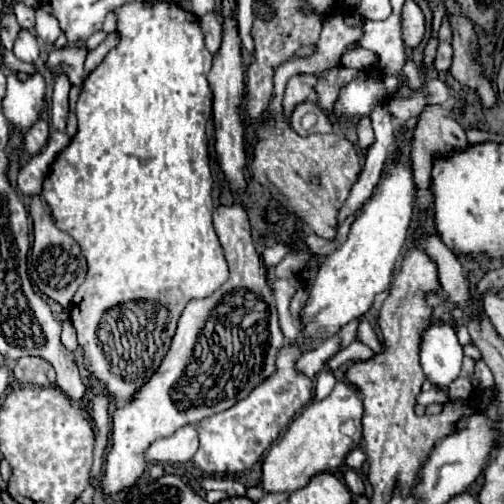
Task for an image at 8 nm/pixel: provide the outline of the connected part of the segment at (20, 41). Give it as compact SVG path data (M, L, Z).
M21 30L17 40L15 40L15 46L13 46L13 54L23 60L23 62L29 62L33 64L39 56L39 44L37 44L37 38L31 30Z

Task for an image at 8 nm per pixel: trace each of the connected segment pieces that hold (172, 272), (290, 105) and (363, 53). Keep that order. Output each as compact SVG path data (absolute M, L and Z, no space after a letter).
M141 2L125 4L115 10L117 14L117 32L121 36L119 44L105 56L105 60L85 78L79 100L77 100L77 120L79 130L71 138L69 146L63 148L57 154L57 160L53 160L49 174L43 182L43 200L49 204L51 214L55 218L57 228L63 232L69 232L81 246L81 252L87 260L87 276L85 282L79 286L73 306L71 306L71 324L77 330L79 346L83 348L83 364L95 376L99 382L105 384L105 394L113 400L119 400L119 404L127 404L133 400L133 392L137 388L143 388L145 380L153 376L157 370L157 364L167 356L169 344L177 330L177 320L189 300L205 298L213 294L229 276L225 254L221 252L221 242L217 240L217 232L213 228L213 178L209 168L209 150L207 150L207 136L205 136L205 116L211 114L213 96L207 84L207 74L211 70L211 52L205 48L201 28L197 24L197 18L189 12L185 12L175 2L153 2L153 6L143 6Z
M299 74L299 76L291 76L289 78L287 88L285 88L285 98L283 98L285 116L289 116L299 102L303 102L303 100L307 100L311 96L315 84L317 84L317 78L315 76Z
M365 48L347 49L341 54L341 64L351 68L367 68L375 60L375 52Z

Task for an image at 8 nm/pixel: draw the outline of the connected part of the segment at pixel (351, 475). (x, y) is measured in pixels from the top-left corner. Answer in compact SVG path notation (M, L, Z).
M347 470L347 472L345 472L345 484L347 484L347 488L349 488L353 494L357 494L357 496L365 492L363 480L361 480L359 472L355 472L355 470Z

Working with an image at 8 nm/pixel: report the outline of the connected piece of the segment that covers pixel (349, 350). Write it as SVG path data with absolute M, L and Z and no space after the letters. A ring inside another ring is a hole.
M353 342L353 344L349 344L347 348L339 350L335 356L331 356L331 358L325 362L325 366L327 366L329 370L337 370L337 368L341 368L343 364L347 364L347 362L351 362L351 360L365 360L365 358L371 358L371 356L373 356L373 350L369 350L369 348L363 346L361 342Z

